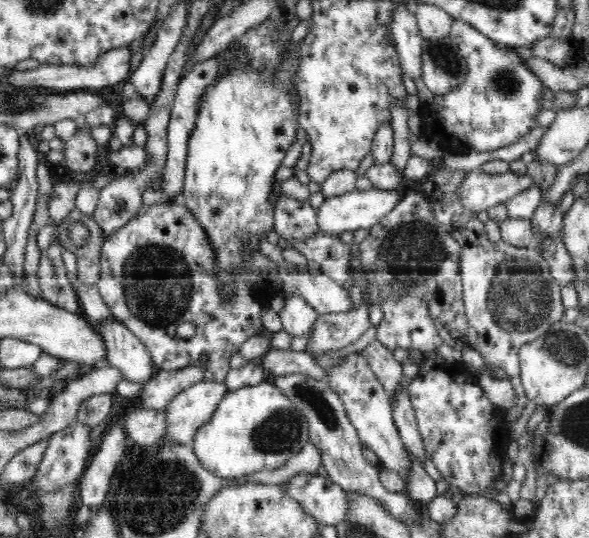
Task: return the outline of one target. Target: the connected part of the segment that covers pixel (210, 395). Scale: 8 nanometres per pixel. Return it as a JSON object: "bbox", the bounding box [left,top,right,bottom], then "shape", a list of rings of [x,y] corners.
{"bbox":[164,380,228,443],"shape":[[[204,380],[182,390],[164,408],[168,422],[165,438],[176,443],[191,443],[197,433],[213,420],[218,404],[228,391],[224,383]]]}

